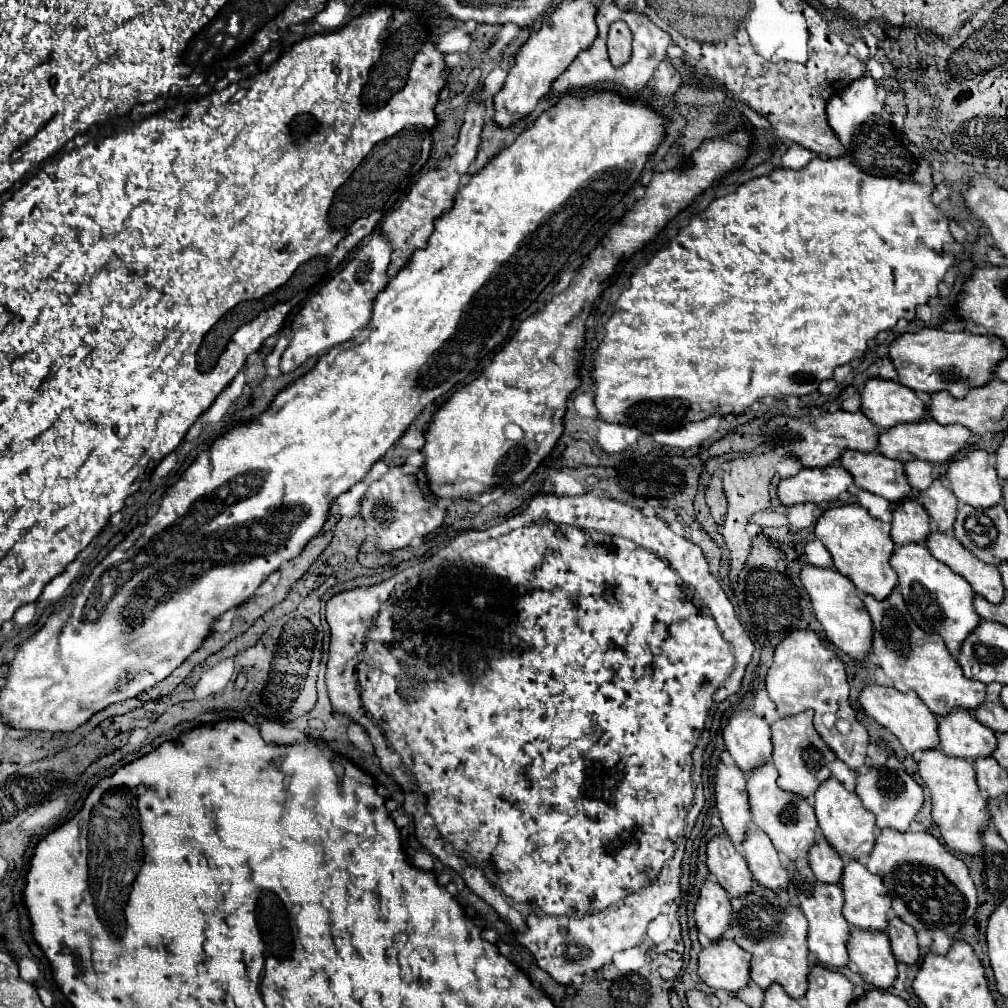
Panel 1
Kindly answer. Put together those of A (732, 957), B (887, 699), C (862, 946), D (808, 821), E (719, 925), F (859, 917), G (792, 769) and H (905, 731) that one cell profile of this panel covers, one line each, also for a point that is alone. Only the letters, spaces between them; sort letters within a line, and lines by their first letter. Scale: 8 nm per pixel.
A
B H
C
D
E
F
G

